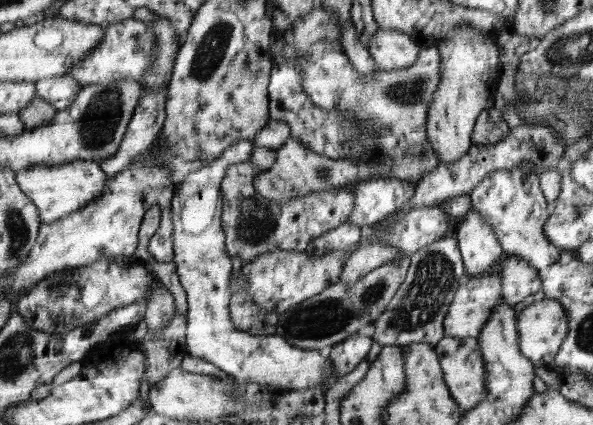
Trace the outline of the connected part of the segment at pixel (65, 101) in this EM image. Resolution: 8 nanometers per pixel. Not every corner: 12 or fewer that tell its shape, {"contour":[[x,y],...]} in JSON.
{"contour":[[71,75],[34,83],[38,96],[66,110],[82,87]]}

